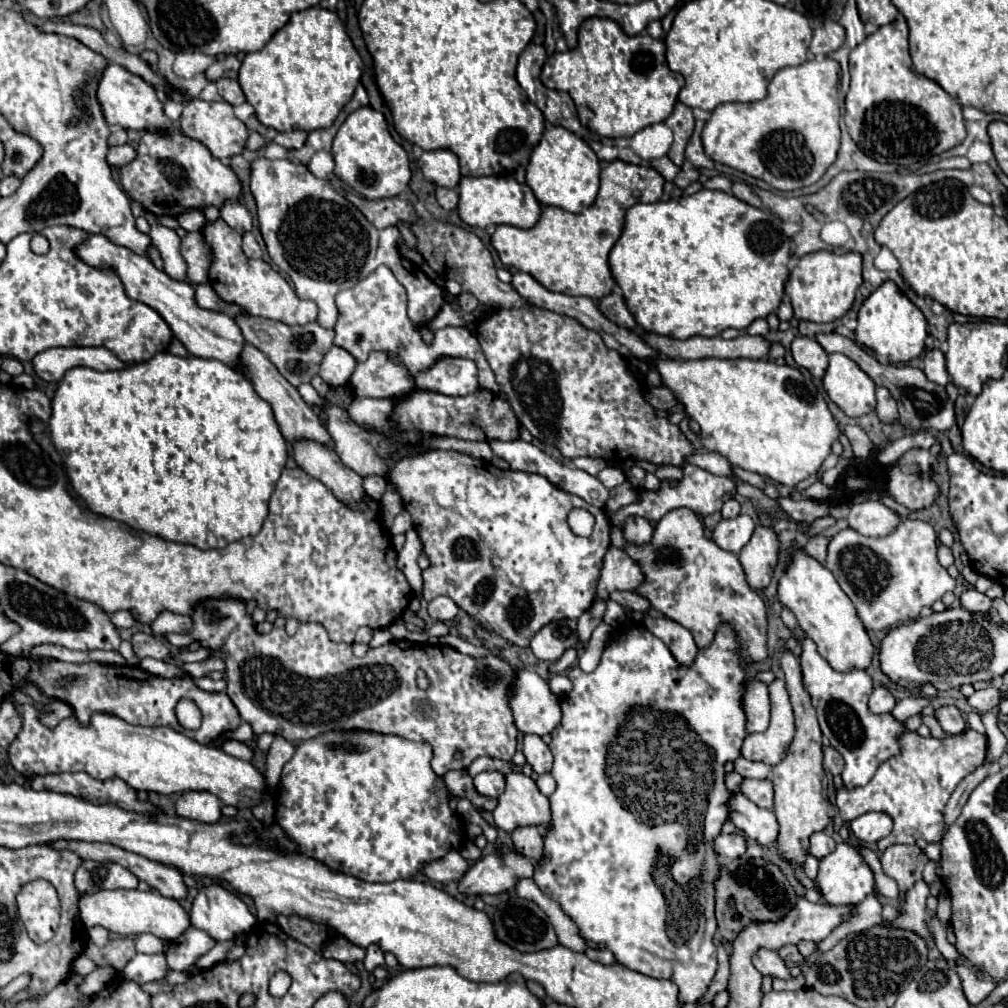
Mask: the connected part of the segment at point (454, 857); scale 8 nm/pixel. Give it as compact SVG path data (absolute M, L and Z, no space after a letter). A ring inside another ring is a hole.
M451 850L451 852L447 852L443 858L425 862L423 874L425 874L429 880L447 884L447 882L459 880L459 878L465 874L467 868L469 868L467 860L465 860L457 850Z

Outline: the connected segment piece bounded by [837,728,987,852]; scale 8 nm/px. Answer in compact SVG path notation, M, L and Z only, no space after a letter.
M971 728L949 738L923 738L917 732L903 730L897 738L901 752L879 764L875 776L867 786L859 788L837 788L837 808L845 822L855 820L865 812L887 812L895 826L893 832L883 838L877 848L883 852L891 844L915 844L915 840L925 838L927 842L941 842L945 832L943 810L957 788L957 784L983 764L987 752L987 736Z

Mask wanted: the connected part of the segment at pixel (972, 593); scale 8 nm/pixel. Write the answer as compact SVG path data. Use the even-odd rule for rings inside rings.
M969 588L969 590L961 592L959 600L961 600L961 606L965 610L969 610L969 612L983 612L983 614L987 614L989 608L991 608L991 598L981 594L981 592L977 592L975 588Z

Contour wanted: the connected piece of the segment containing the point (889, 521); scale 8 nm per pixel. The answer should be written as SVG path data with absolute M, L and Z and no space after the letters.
M867 500L851 506L847 522L863 536L889 536L897 530L903 518L883 502Z

